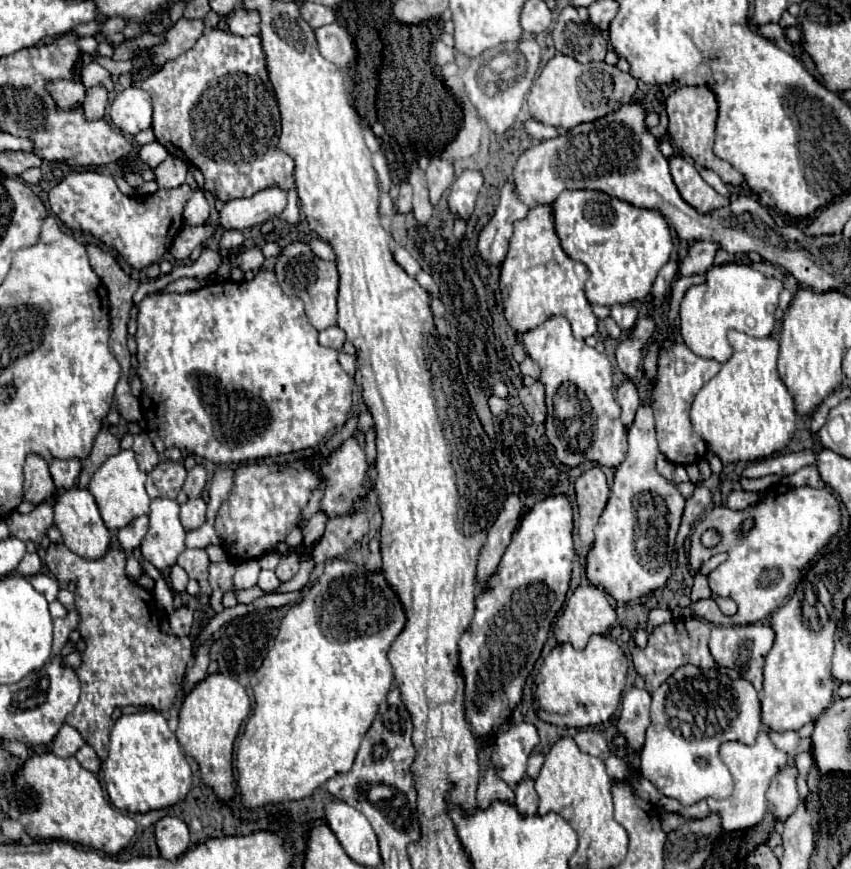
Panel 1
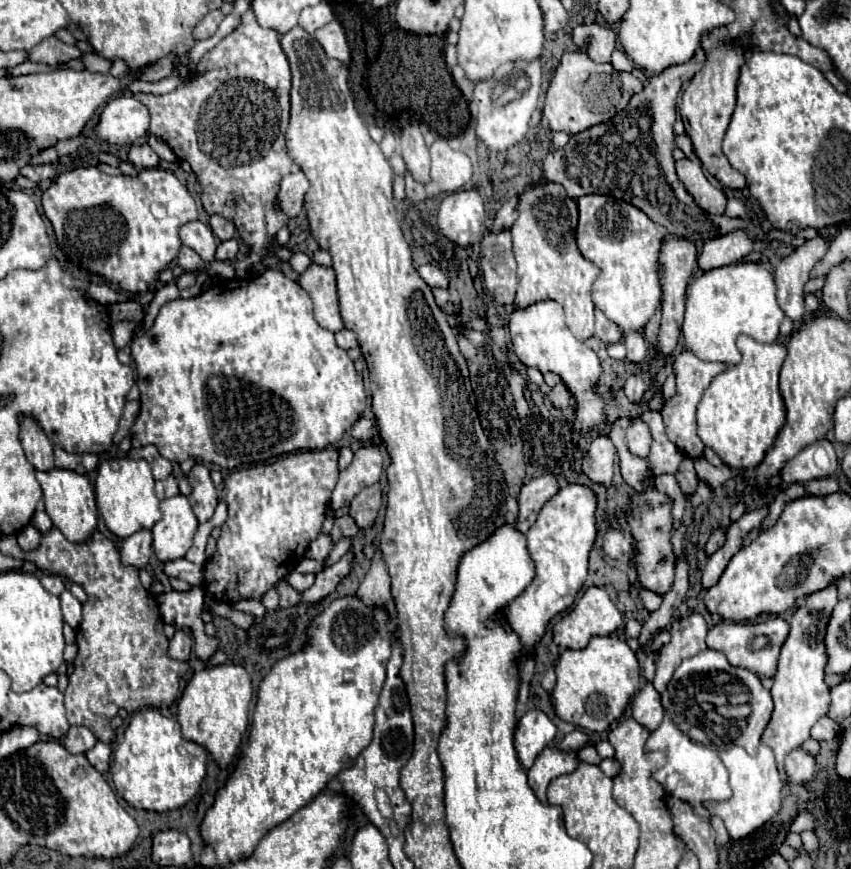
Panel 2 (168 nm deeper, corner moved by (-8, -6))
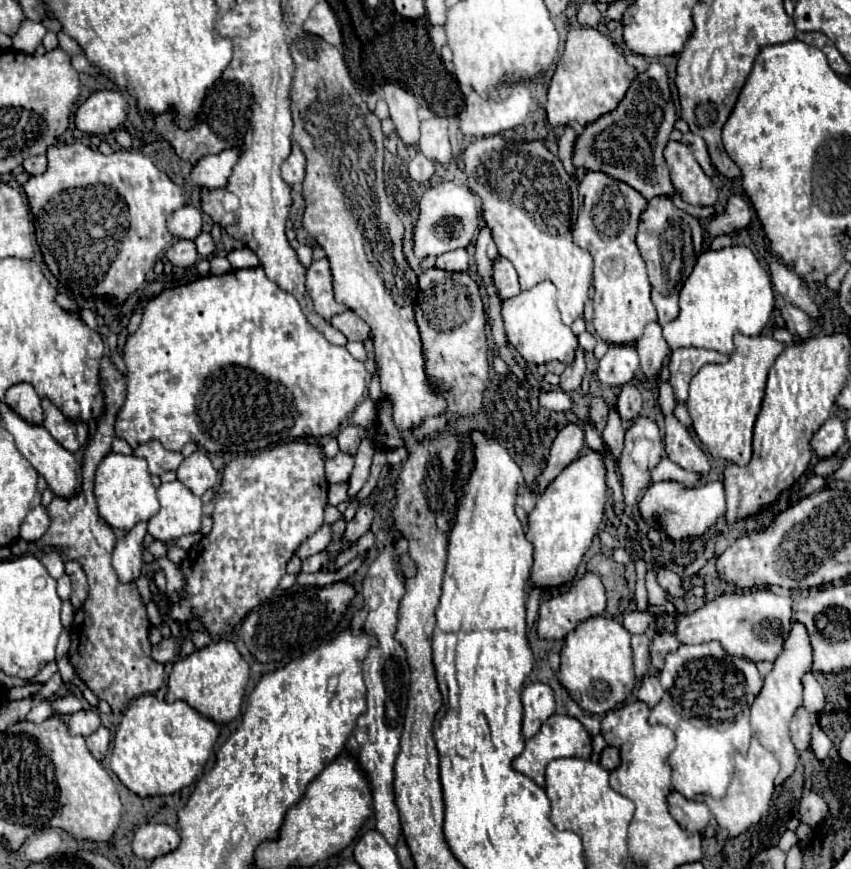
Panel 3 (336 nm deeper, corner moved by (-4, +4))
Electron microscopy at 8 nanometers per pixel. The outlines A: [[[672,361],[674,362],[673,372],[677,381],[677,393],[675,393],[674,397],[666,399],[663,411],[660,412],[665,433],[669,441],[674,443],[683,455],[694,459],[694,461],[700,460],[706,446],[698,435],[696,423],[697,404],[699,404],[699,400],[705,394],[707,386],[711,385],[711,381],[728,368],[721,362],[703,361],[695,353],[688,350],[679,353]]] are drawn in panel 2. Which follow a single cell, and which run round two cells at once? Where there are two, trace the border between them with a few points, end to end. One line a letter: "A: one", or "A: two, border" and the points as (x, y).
A: one

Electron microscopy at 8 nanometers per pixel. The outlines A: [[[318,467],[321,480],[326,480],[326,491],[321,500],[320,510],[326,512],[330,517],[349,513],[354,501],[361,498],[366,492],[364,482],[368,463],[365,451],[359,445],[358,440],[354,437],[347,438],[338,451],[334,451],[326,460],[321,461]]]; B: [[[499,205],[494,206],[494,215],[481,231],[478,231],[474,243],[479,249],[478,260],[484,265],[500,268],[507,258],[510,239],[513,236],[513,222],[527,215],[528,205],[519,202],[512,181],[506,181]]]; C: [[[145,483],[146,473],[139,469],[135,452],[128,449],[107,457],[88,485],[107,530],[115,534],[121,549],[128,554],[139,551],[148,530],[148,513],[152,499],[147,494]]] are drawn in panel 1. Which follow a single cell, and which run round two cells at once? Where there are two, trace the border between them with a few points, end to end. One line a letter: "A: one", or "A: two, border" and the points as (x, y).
A: one
B: one
C: two, border (147, 516), (144, 514), (137, 516), (114, 533)

